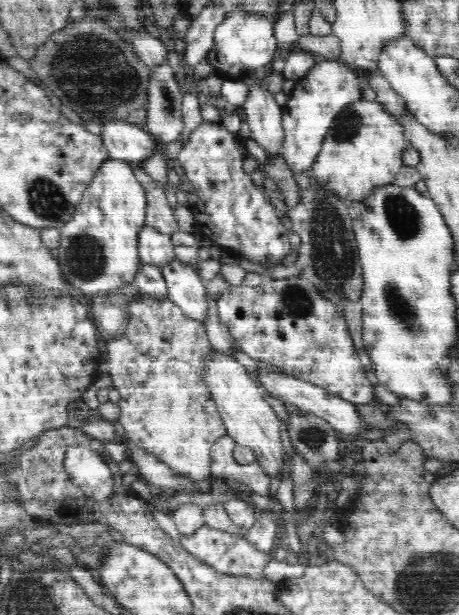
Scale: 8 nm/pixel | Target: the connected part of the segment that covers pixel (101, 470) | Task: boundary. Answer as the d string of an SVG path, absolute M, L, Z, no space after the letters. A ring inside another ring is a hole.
M68 448L64 456L70 481L92 501L108 501L114 493L114 478L102 454L92 448Z

